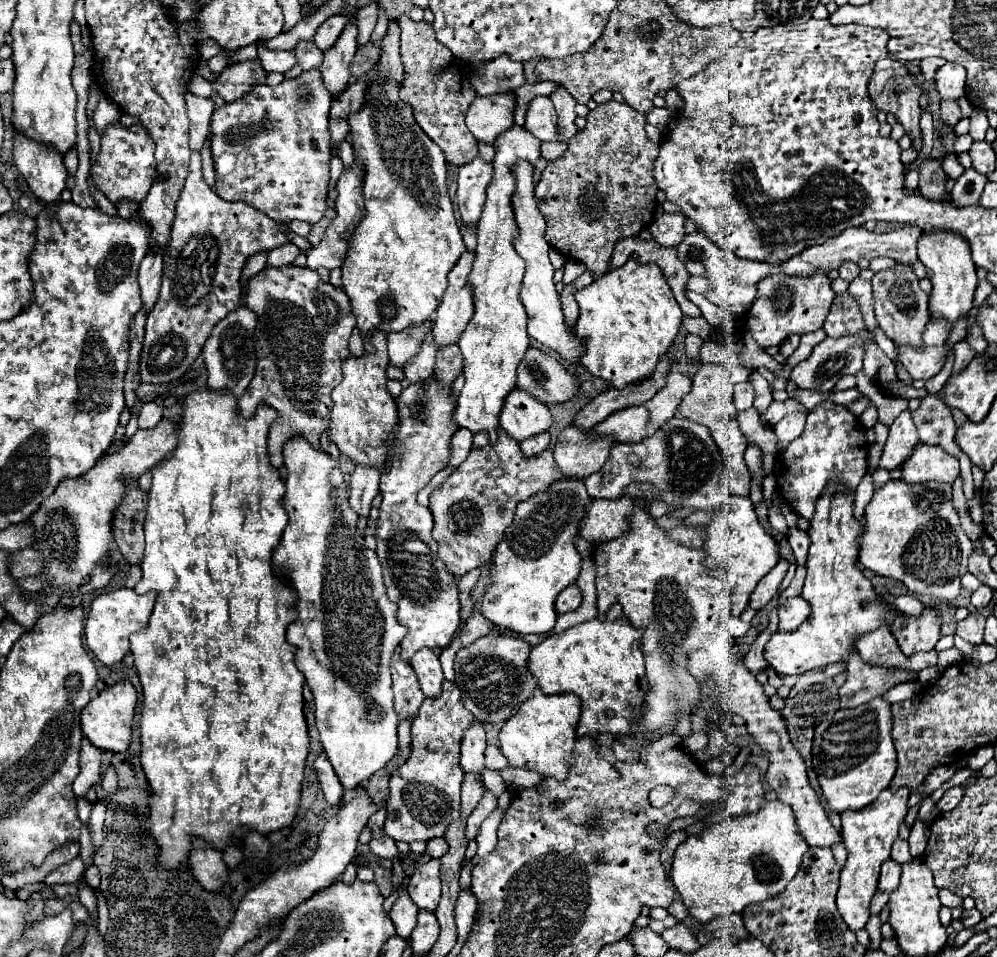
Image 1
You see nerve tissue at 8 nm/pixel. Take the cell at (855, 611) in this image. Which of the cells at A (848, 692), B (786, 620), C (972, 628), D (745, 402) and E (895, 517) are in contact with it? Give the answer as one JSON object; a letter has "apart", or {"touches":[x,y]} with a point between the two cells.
{"A":{"touches":[849,655]},"B":{"touches":[804,620]},"C":"apart","D":"apart","E":{"touches":[858,540]}}

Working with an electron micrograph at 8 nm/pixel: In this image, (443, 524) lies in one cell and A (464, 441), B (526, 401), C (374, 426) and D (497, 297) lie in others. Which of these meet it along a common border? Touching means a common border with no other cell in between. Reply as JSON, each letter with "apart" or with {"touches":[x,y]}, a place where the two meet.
{"A":{"touches":[469,451]},"B":{"touches":[510,435]},"C":"apart","D":{"touches":[489,435]}}

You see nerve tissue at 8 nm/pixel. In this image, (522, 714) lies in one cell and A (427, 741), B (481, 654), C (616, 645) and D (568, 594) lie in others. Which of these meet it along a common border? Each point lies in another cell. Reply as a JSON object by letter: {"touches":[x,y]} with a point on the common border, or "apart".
{"A":"apart","B":{"touches":[519,707]},"C":{"touches":[565,692]},"D":"apart"}

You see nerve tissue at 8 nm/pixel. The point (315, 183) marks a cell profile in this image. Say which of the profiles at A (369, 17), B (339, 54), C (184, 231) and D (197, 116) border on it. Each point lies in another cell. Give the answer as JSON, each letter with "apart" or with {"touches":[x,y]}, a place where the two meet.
{"A":"apart","B":{"touches":[324,86]},"C":{"touches":[246,203]},"D":{"touches":[209,123]}}

